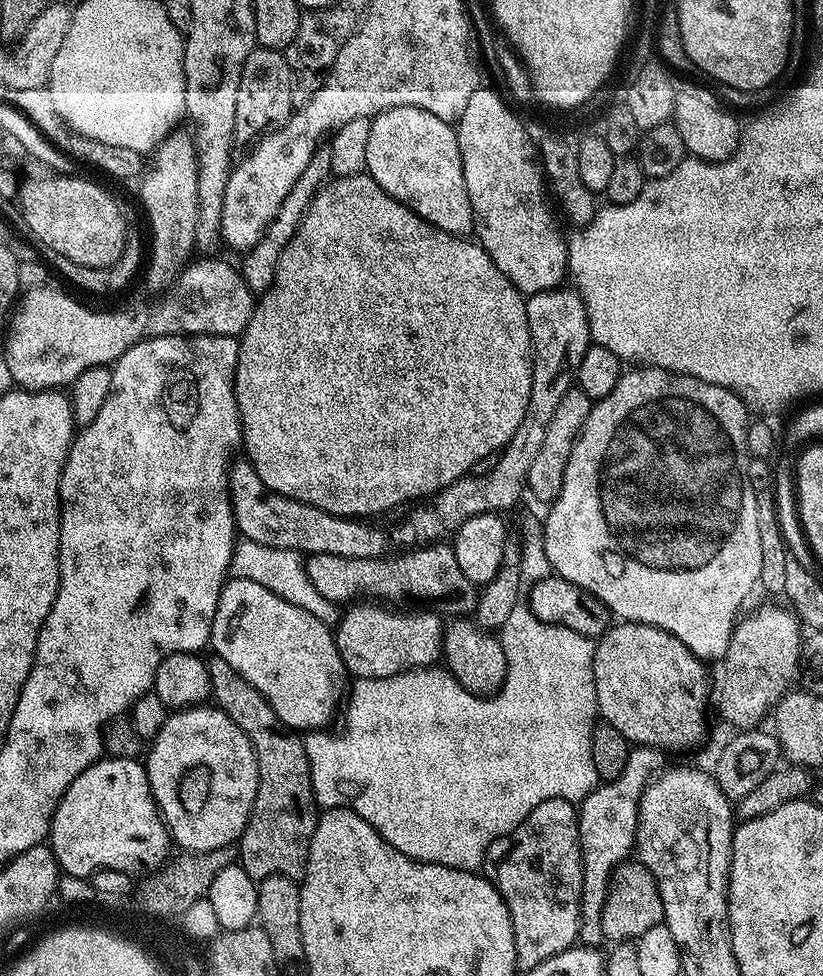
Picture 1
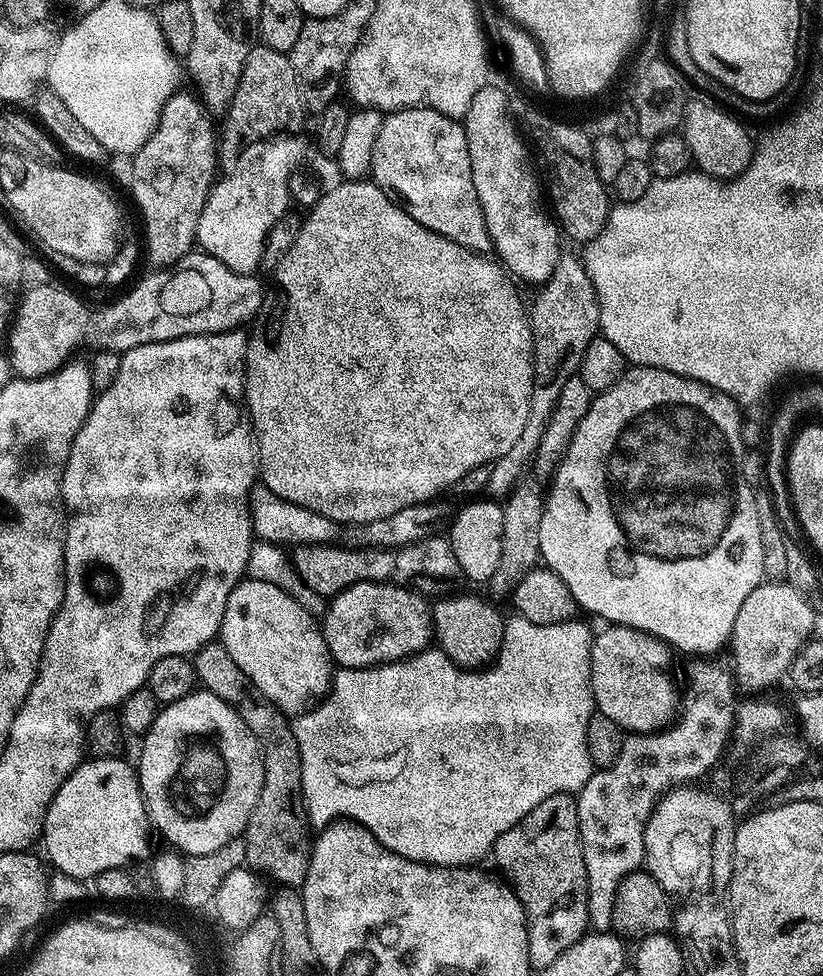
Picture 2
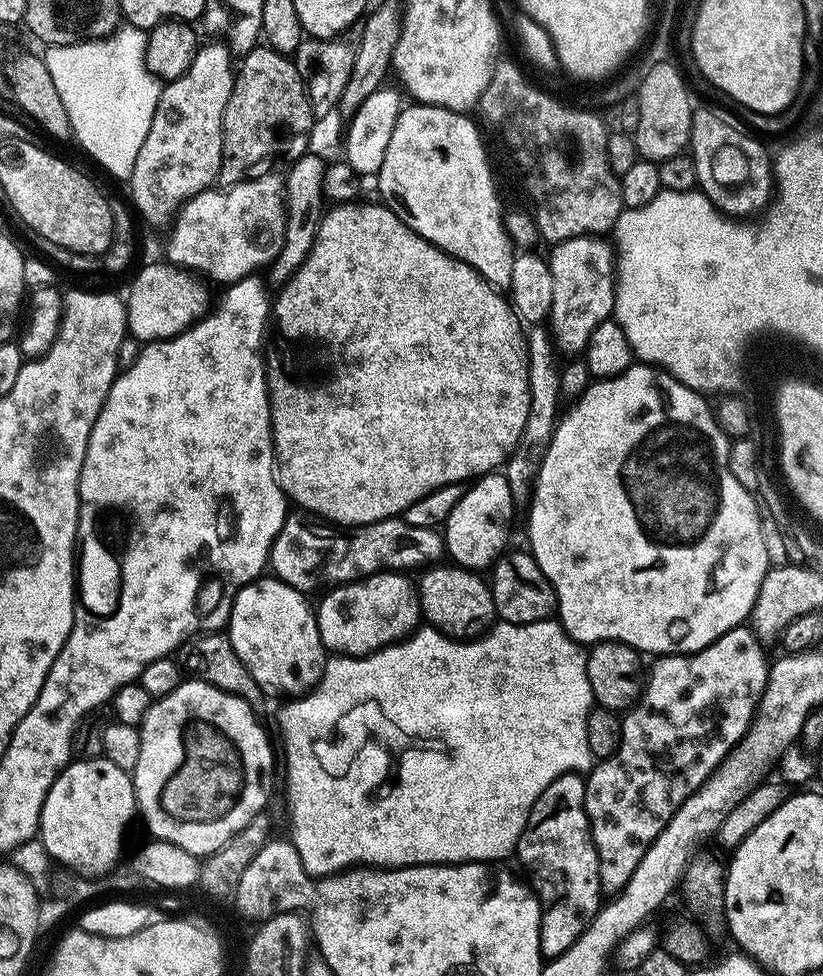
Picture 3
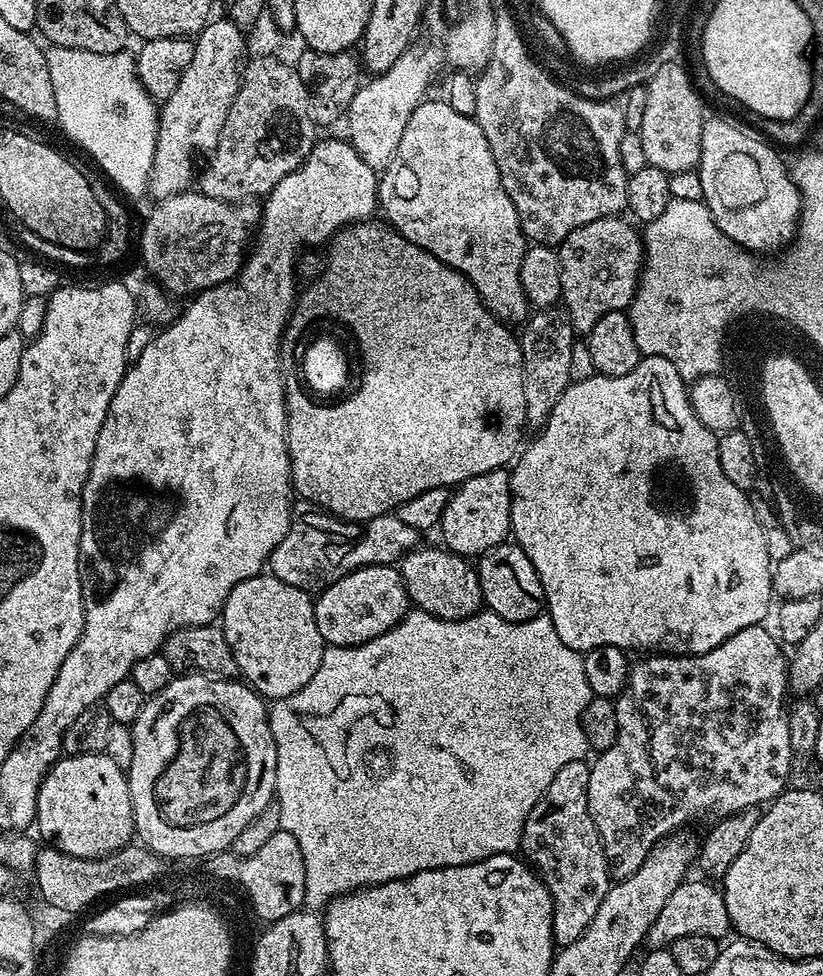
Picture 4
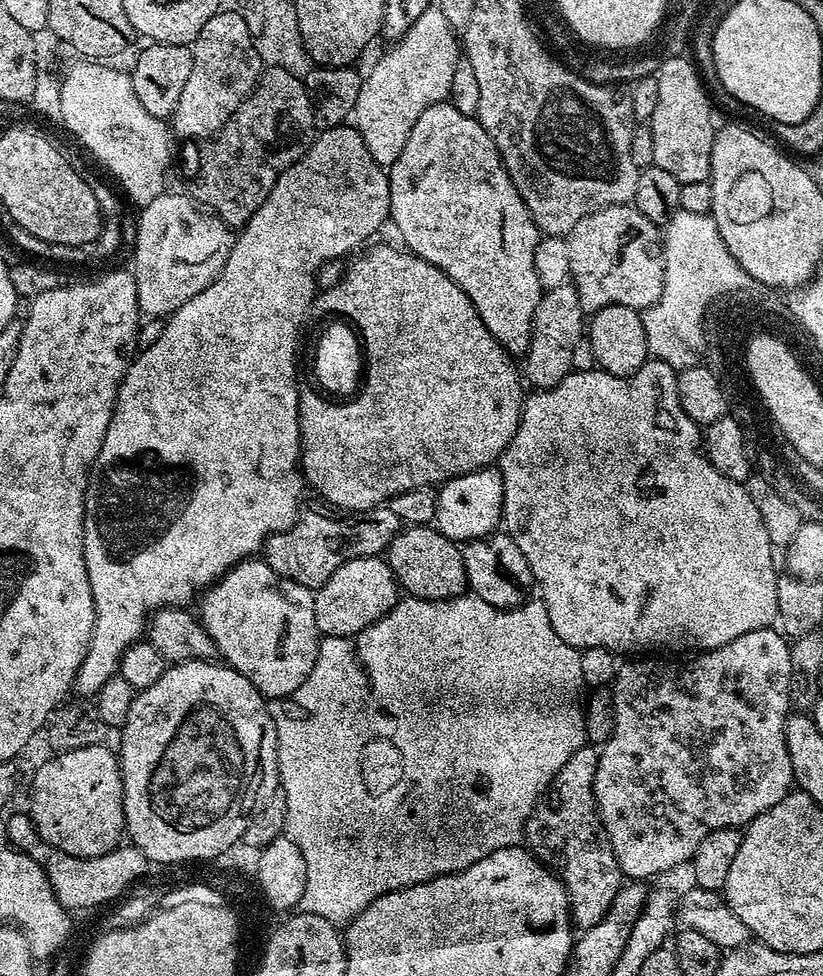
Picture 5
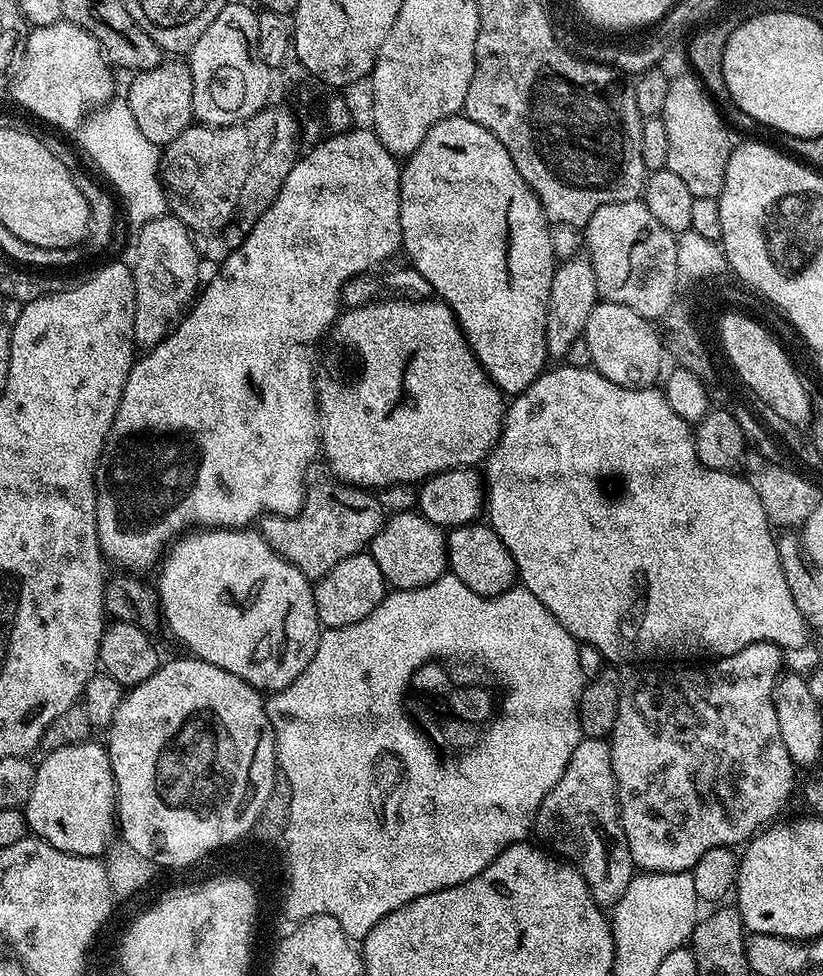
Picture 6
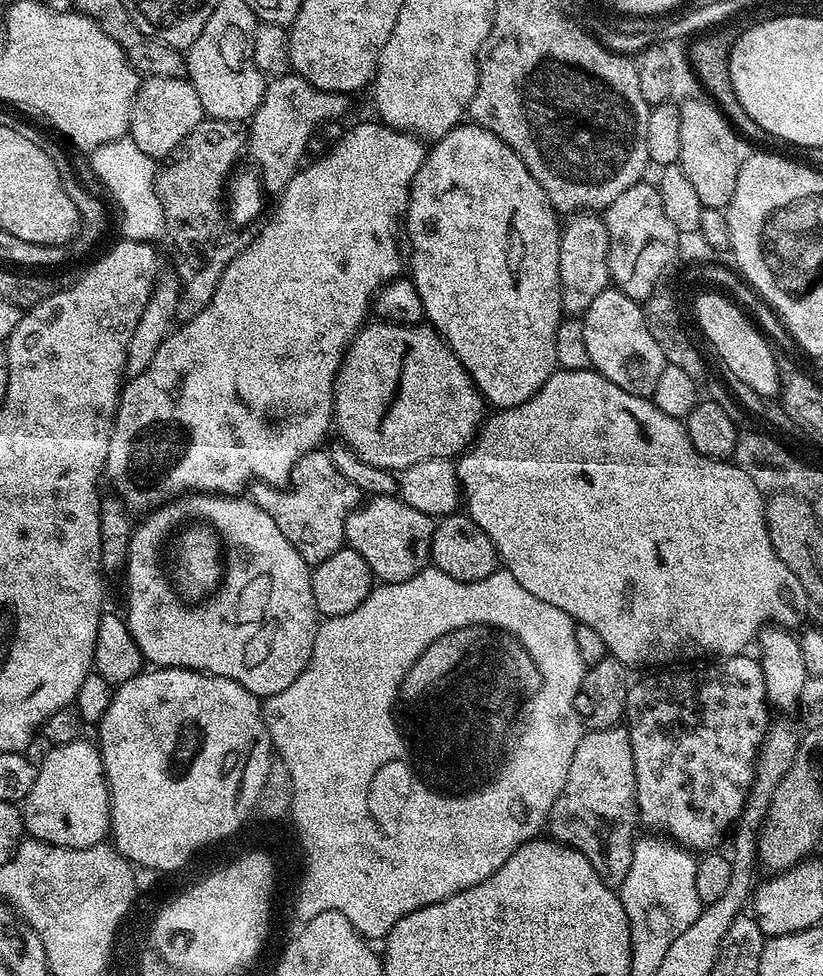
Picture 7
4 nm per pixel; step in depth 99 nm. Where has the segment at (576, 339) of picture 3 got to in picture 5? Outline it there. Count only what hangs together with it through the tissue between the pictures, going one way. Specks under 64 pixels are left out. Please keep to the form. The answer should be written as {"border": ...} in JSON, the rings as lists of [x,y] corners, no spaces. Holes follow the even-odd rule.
{"border":[[[615,204],[609,208],[598,210],[594,214],[586,214],[586,218],[582,218],[582,222],[578,222],[573,226],[566,239],[569,246],[569,277],[571,283],[575,284],[578,290],[580,305],[584,307],[585,313],[591,314],[606,306],[630,306],[637,310],[643,310],[650,307],[651,304],[658,303],[662,294],[662,286],[664,285],[664,246],[662,243],[662,232],[658,225],[650,222],[650,218],[646,218],[646,214],[639,212],[635,206],[632,204]]]}

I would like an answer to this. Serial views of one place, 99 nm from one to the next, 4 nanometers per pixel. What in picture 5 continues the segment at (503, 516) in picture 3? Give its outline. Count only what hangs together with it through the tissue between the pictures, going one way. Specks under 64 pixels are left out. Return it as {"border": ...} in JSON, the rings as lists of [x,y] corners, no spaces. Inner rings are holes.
{"border":[[[489,466],[445,480],[438,488],[434,527],[457,542],[482,540],[501,527],[504,514],[504,479],[499,467]]]}

